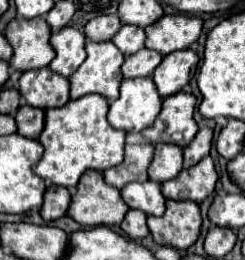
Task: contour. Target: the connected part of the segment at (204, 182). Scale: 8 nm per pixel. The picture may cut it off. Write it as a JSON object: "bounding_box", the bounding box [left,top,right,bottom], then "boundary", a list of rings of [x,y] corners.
{"bounding_box":[161,156,217,204],"boundary":[[[205,156],[195,166],[181,170],[175,180],[167,180],[161,184],[163,196],[171,200],[193,200],[201,204],[207,196],[213,194],[217,184],[217,172],[211,156]]]}

